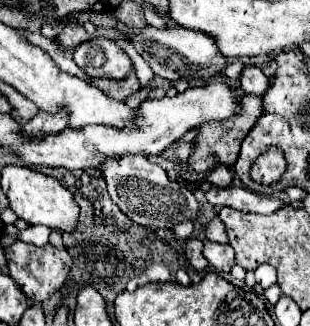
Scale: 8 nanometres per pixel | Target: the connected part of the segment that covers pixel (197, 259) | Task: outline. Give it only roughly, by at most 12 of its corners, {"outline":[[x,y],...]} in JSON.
{"outline":[[199,238],[185,242],[185,256],[193,268],[207,268],[203,242]]}

